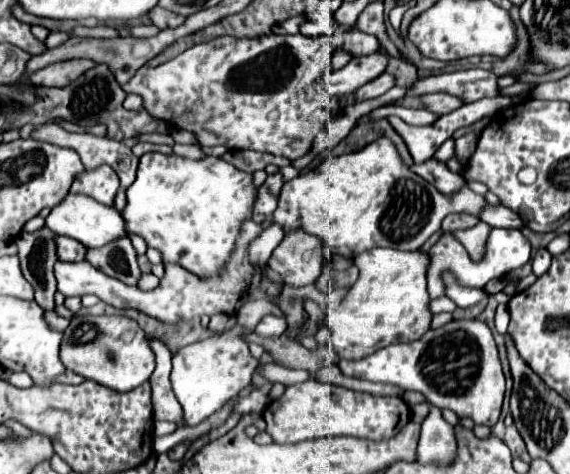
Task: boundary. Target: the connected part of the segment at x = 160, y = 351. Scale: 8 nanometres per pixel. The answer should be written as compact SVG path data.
M149 337L149 345L157 357L157 367L149 379L151 397L153 397L153 415L157 421L173 421L179 419L179 401L175 399L169 383L171 373L171 351L159 339Z

